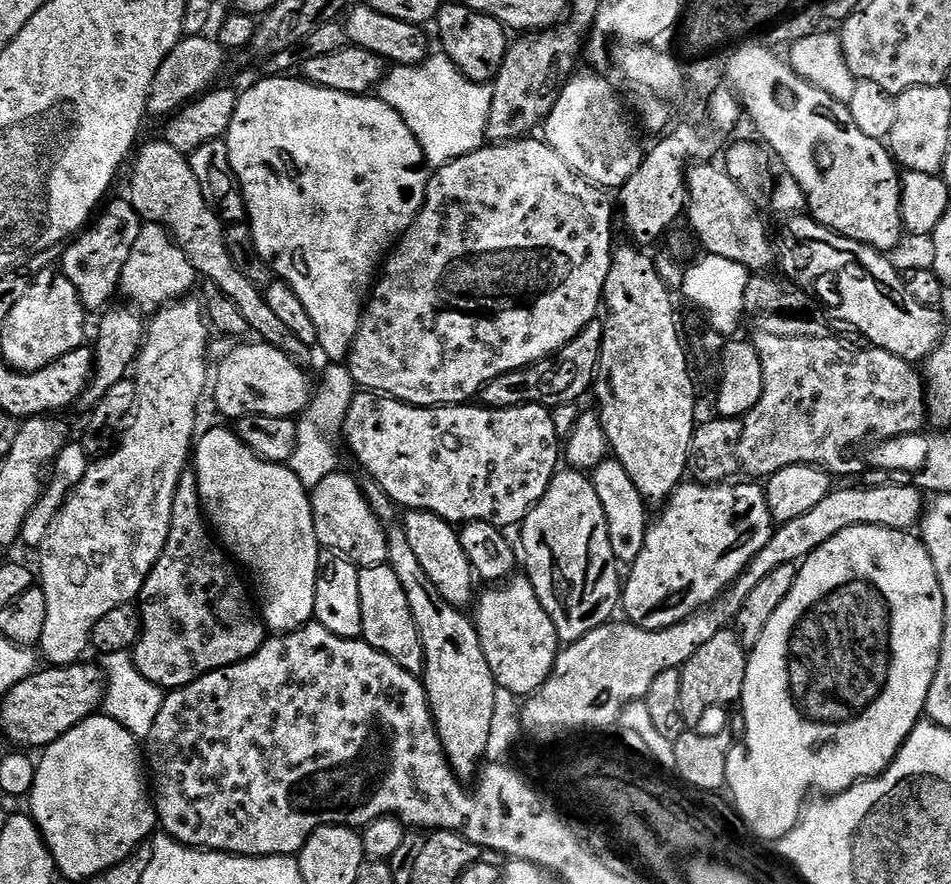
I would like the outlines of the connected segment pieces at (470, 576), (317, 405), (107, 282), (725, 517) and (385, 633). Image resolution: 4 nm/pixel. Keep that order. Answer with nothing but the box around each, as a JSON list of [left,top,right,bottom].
[[402,510,474,609],[290,362,358,490],[62,200,142,310],[622,482,774,630],[358,564,424,674]]

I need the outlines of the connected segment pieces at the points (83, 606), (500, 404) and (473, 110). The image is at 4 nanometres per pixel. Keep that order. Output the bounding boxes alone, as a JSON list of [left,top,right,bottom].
[[38,298,210,668],[479,318,604,410],[378,54,491,169]]

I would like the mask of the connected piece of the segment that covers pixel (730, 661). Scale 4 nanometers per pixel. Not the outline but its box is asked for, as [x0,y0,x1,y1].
[680,630,748,717]

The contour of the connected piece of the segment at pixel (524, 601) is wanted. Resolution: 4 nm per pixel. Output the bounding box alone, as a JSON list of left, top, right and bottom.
[474,575,562,698]

